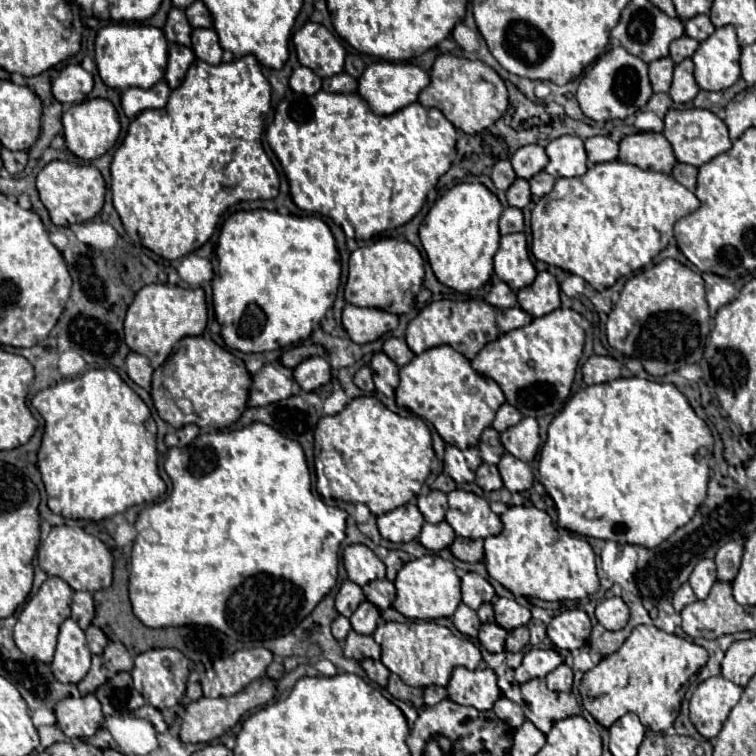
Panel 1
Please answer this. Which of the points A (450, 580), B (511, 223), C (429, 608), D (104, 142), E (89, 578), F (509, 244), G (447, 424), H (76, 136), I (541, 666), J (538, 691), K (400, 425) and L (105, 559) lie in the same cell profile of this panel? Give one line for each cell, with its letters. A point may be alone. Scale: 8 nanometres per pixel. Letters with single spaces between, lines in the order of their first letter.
A C
B
D H
E L
F
G
I
J
K

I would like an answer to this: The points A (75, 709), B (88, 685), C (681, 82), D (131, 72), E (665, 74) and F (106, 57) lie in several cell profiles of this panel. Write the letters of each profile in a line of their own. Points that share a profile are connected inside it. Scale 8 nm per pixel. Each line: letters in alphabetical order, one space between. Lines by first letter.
A
B
C
D F
E

